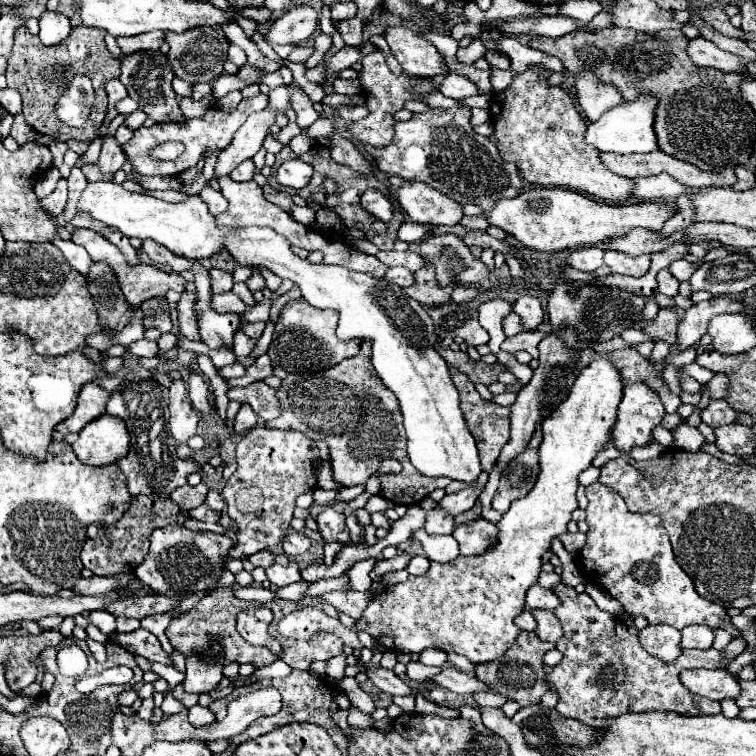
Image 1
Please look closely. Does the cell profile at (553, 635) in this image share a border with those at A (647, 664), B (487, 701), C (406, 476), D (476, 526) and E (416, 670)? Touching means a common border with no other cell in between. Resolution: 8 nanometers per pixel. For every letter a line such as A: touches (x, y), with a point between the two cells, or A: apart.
A: touches (561, 625)
B: apart
C: apart
D: apart
E: apart

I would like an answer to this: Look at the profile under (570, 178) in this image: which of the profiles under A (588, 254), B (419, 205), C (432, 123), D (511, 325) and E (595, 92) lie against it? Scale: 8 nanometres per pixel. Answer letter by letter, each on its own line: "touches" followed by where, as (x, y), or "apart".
A: apart
B: apart
C: touches (506, 160)
D: apart
E: touches (578, 107)

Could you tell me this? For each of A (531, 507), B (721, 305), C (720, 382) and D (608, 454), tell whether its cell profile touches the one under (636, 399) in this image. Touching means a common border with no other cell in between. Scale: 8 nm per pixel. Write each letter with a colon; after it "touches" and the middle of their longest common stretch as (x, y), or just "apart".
A: touches (616, 412)
B: apart
C: apart
D: touches (615, 447)

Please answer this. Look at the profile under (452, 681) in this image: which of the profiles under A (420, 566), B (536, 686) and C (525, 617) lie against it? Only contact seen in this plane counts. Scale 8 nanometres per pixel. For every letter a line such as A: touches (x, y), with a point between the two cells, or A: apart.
A: apart
B: touches (483, 681)
C: apart

